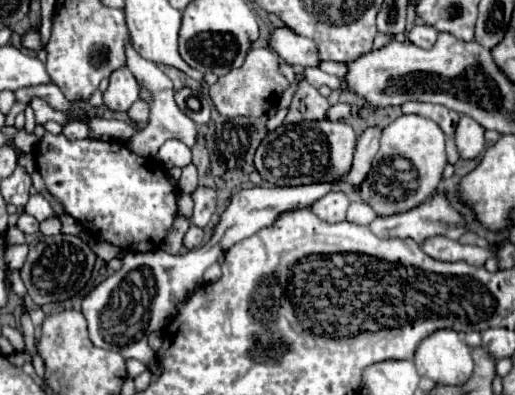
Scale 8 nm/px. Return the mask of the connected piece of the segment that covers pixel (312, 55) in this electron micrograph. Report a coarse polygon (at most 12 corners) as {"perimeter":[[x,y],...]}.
{"perimeter":[[287,26],[273,28],[269,46],[291,66],[317,66],[313,40]]}

